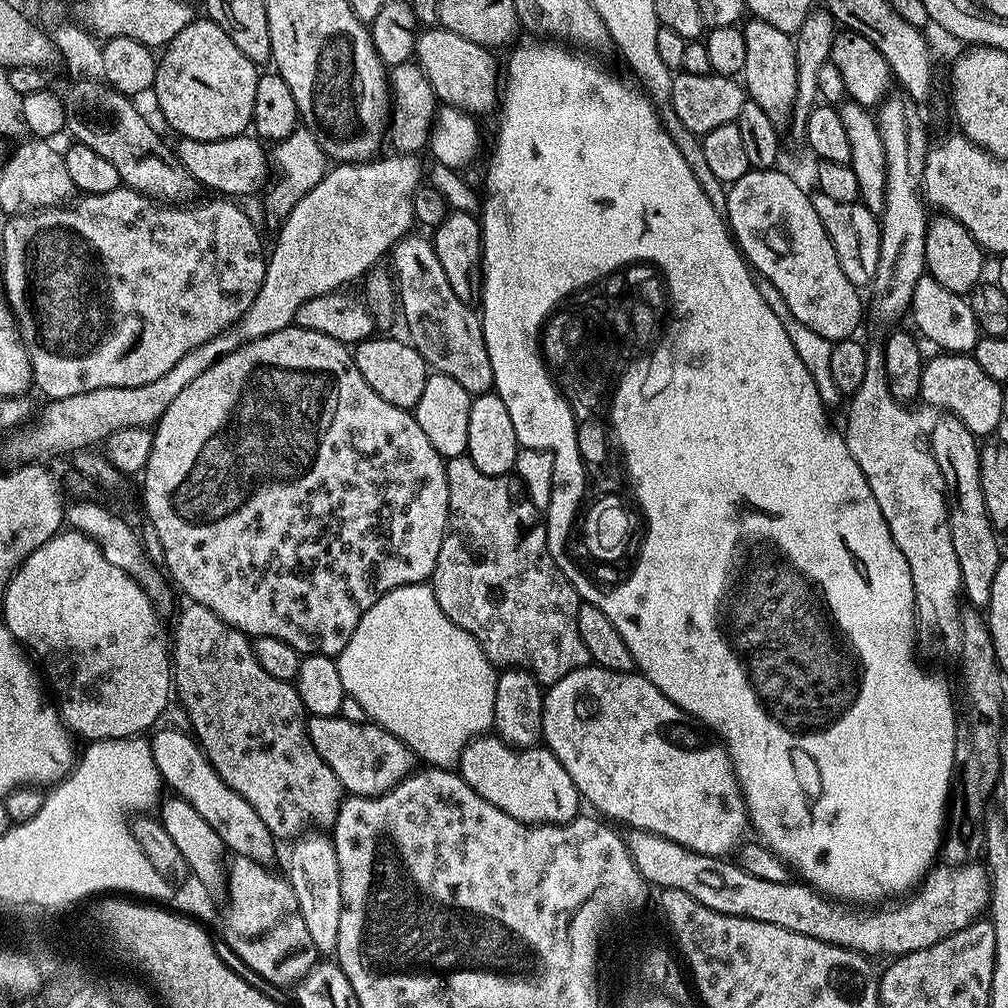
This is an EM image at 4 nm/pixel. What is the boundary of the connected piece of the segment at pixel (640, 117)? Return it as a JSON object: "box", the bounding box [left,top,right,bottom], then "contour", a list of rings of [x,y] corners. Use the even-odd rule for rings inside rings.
{"box":[478,44,956,902],"contour":[[[520,44],[508,60],[508,73],[502,76],[502,99],[498,104],[500,129],[496,132],[496,149],[484,176],[488,201],[483,201],[484,216],[479,217],[482,287],[478,292],[478,312],[486,354],[490,354],[490,370],[494,370],[494,391],[506,402],[510,422],[514,422],[517,445],[546,448],[554,458],[554,486],[550,490],[550,506],[542,512],[542,523],[558,570],[566,574],[583,603],[598,606],[602,614],[614,622],[614,630],[622,634],[622,642],[630,646],[637,669],[649,682],[701,725],[720,731],[719,739],[736,765],[749,815],[755,828],[757,826],[764,835],[763,843],[793,869],[798,868],[815,891],[829,898],[850,902],[892,898],[895,892],[907,893],[933,867],[932,859],[937,859],[953,787],[952,767],[956,764],[956,710],[947,690],[934,677],[927,676],[912,657],[918,601],[910,568],[890,534],[890,526],[886,526],[882,518],[882,510],[878,510],[878,502],[874,502],[870,482],[866,482],[866,476],[847,449],[845,433],[839,427],[828,425],[829,409],[819,397],[809,370],[798,358],[785,327],[774,314],[770,300],[760,293],[757,277],[744,253],[737,248],[717,201],[708,197],[698,182],[685,149],[680,149],[675,138],[664,129],[652,97],[637,88],[631,88],[614,73],[599,68],[594,61],[575,56],[556,44]],[[635,260],[649,260],[664,271],[668,279],[665,281],[678,290],[678,314],[682,323],[668,351],[658,354],[658,362],[635,368],[632,376],[624,380],[624,388],[620,388],[620,400],[616,400],[616,417],[610,421],[610,427],[624,435],[624,444],[632,451],[632,476],[636,476],[640,500],[644,500],[644,508],[648,508],[648,516],[652,516],[652,536],[648,536],[648,548],[644,548],[644,561],[636,568],[636,576],[628,580],[628,585],[613,590],[612,596],[600,596],[564,557],[564,531],[568,523],[575,521],[572,508],[576,508],[576,496],[580,496],[582,465],[576,460],[576,444],[572,444],[574,429],[568,408],[560,404],[560,396],[552,392],[552,384],[548,384],[540,360],[536,360],[536,324],[540,324],[540,316],[548,312],[548,304],[552,304],[556,296],[564,296],[568,288],[603,281],[611,277],[608,276],[611,272]]]}

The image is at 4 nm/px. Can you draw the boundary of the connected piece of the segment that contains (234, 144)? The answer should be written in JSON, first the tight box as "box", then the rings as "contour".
{"box":[175,134,266,198],"contour":[[[248,134],[232,136],[228,140],[189,140],[187,138],[177,139],[175,159],[188,171],[189,176],[197,185],[205,184],[208,188],[213,188],[213,193],[223,194],[228,198],[240,198],[247,192],[252,192],[256,188],[256,183],[264,176],[264,156],[266,160],[266,148],[259,139]]]}

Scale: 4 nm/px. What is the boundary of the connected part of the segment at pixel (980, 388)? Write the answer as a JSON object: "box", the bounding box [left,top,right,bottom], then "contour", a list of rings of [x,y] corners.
{"box":[920,354,1005,436],"contour":[[[936,354],[927,361],[922,370],[920,382],[921,401],[933,404],[936,408],[944,408],[945,413],[956,417],[972,432],[973,436],[988,436],[1005,419],[1002,414],[1001,381],[990,378],[983,373],[971,354]]]}

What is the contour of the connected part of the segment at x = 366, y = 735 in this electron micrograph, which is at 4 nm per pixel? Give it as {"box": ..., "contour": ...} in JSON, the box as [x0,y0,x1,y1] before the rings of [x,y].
{"box":[306,715,413,796],"contour":[[[341,715],[308,716],[306,727],[314,750],[334,772],[345,793],[353,796],[381,796],[413,771],[412,751],[376,724],[355,724]]]}

